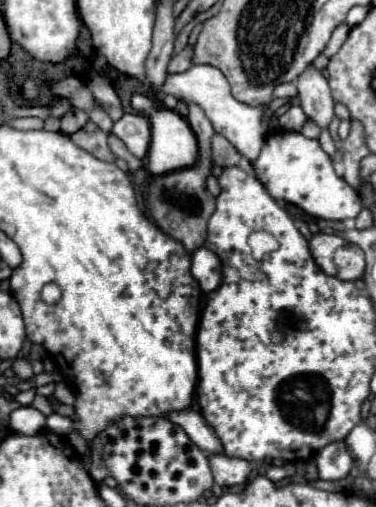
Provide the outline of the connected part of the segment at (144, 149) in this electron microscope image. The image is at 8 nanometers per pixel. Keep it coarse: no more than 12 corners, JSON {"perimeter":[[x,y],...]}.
{"perimeter":[[126,112],[114,122],[116,134],[132,154],[150,148],[150,120]]}

